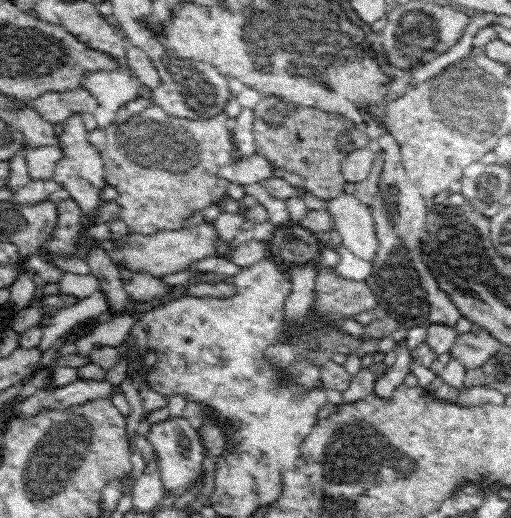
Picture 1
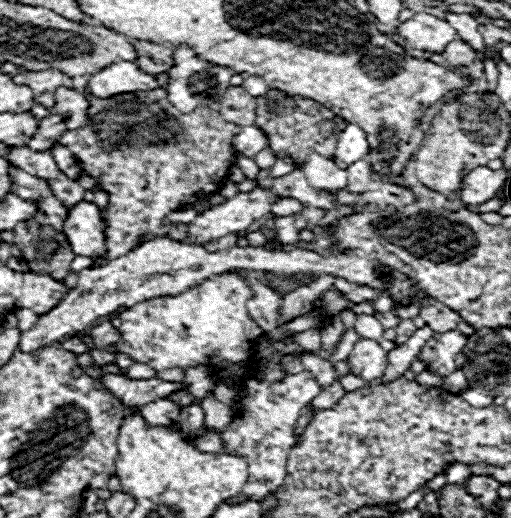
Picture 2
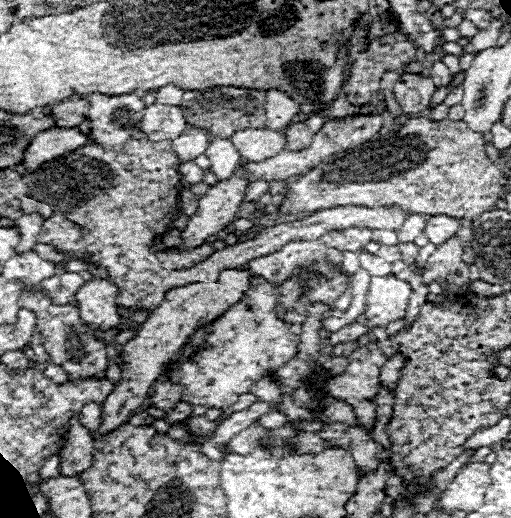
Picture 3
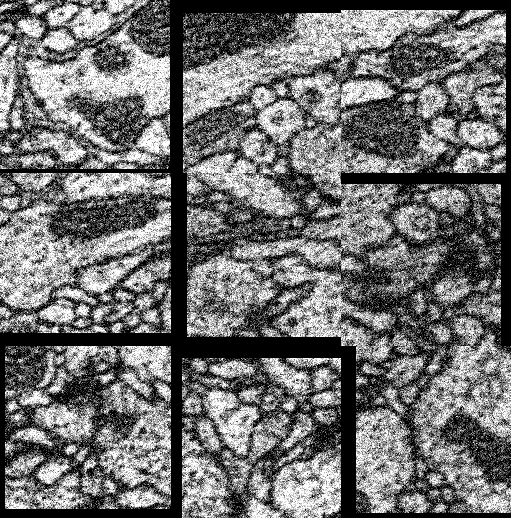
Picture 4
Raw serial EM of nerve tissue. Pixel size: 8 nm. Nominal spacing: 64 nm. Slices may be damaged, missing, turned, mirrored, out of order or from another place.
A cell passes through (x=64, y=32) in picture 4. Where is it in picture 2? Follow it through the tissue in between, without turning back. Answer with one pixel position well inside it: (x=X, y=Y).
(x=458, y=53)

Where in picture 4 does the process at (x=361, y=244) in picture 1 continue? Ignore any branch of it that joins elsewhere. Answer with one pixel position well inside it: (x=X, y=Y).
(x=214, y=171)

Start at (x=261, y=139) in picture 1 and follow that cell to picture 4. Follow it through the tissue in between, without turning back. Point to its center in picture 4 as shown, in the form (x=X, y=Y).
(x=222, y=130)

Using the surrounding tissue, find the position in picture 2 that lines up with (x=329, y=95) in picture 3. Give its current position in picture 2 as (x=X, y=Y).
(x=403, y=153)

